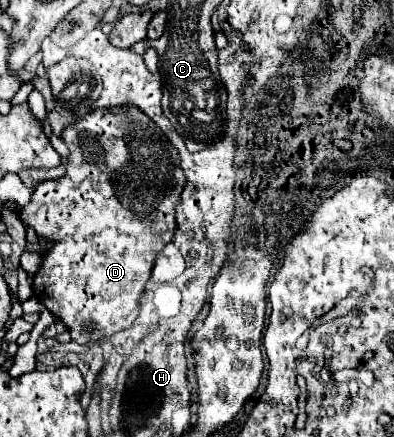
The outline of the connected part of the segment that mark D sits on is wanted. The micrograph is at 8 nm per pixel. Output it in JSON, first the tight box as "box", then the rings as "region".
{"box":[21,106,185,344],"region":[[[133,106],[131,108],[113,108],[113,110],[93,110],[83,120],[79,120],[79,122],[71,124],[69,128],[65,128],[61,138],[69,148],[67,172],[57,180],[45,180],[39,186],[35,186],[31,202],[27,206],[23,206],[23,210],[21,210],[21,218],[23,218],[25,224],[29,224],[37,232],[37,236],[43,236],[43,238],[53,242],[53,248],[43,256],[43,264],[41,264],[39,272],[35,274],[33,294],[37,296],[39,302],[45,304],[45,308],[55,318],[59,318],[69,328],[69,334],[71,334],[73,342],[89,344],[89,342],[99,340],[101,336],[109,336],[109,334],[115,334],[119,330],[129,328],[135,322],[135,318],[139,316],[139,300],[141,300],[141,294],[143,294],[143,290],[145,290],[145,286],[151,278],[155,258],[173,240],[173,234],[175,234],[175,228],[177,228],[175,208],[179,204],[179,196],[181,196],[183,186],[185,186],[185,174],[179,166],[177,150],[171,146],[167,136],[141,110],[137,110]]]}

